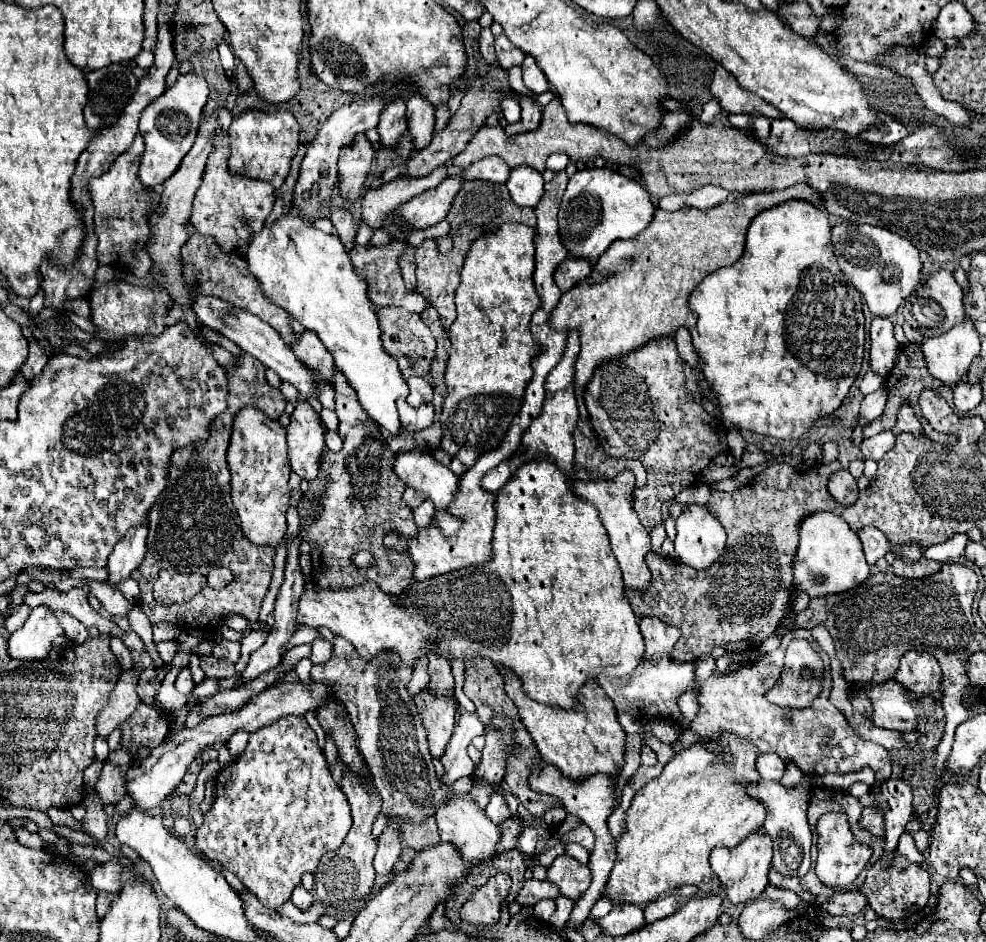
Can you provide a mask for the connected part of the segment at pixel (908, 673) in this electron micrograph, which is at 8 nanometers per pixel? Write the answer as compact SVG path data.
M907 652L901 658L901 666L895 674L895 680L903 684L913 696L931 694L933 698L941 698L941 668L933 654L929 652Z

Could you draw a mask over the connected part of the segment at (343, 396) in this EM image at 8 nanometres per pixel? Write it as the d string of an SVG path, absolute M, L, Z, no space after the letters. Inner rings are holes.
M335 374L335 412L339 416L339 436L343 438L343 448L341 452L325 452L321 458L321 466L319 466L319 476L309 482L309 490L303 494L297 510L301 516L301 538L311 544L311 560L313 560L313 582L321 588L321 590L347 590L347 588L355 588L363 582L375 580L379 584L379 588L387 594L401 594L405 588L409 588L415 578L413 578L413 570L415 564L409 560L409 556L403 552L399 554L397 550L387 550L387 546L383 544L383 538L389 532L401 534L403 538L415 538L417 534L417 524L413 520L413 512L411 508L401 500L405 484L395 476L393 472L393 452L389 450L389 446L385 444L379 426L365 414L365 410L361 410L359 400L355 390L349 386L349 382L343 378L343 374ZM321 500L323 508L315 510L315 502ZM359 550L369 550L375 556L375 564L367 568L355 568L351 564L351 558L359 552Z

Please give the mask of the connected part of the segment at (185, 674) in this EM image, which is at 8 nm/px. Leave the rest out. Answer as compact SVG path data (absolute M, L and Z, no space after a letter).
M183 669L180 674L179 678L175 680L175 688L184 694L189 694L193 690L193 679L190 674L189 669Z

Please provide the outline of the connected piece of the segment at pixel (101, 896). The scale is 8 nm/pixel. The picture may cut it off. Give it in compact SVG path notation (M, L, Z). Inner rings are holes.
M99 892L97 897L97 918L101 920L105 914L107 914L107 910L111 908L109 904L115 902L118 899L118 893L115 894L107 894L105 892Z

